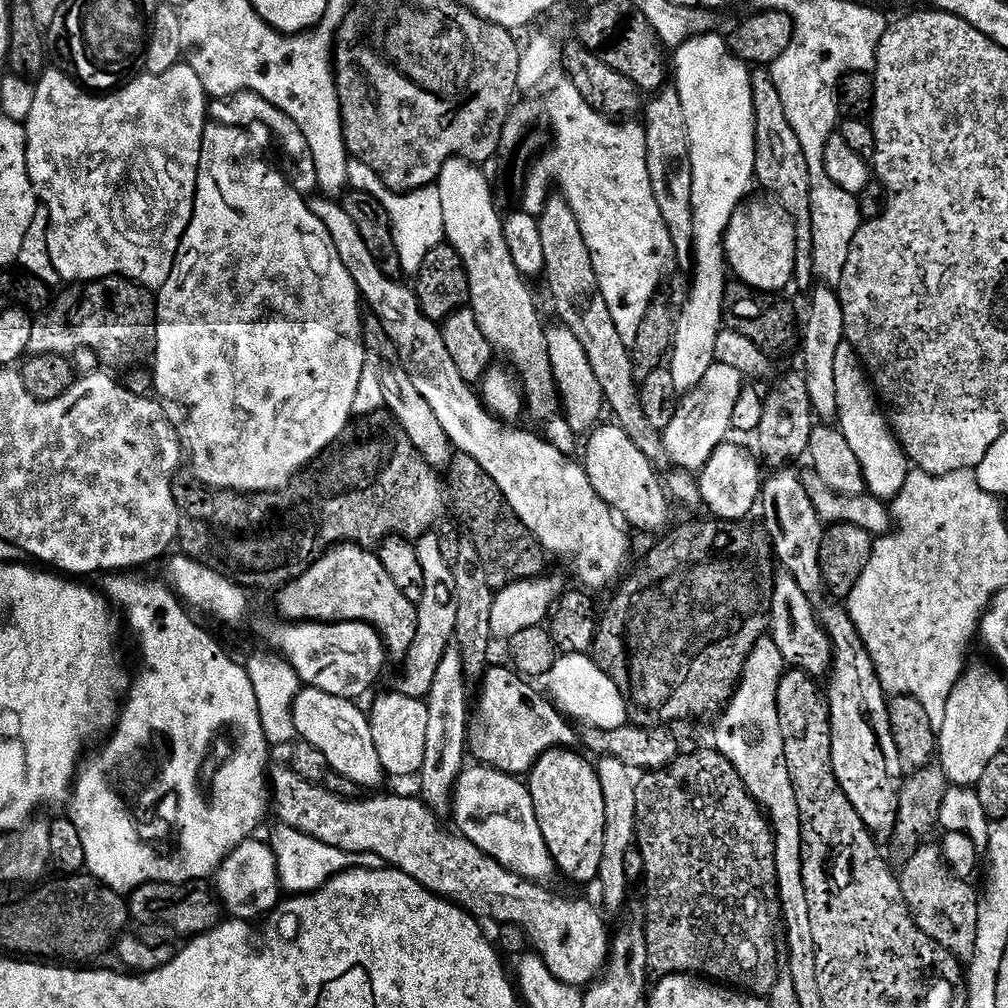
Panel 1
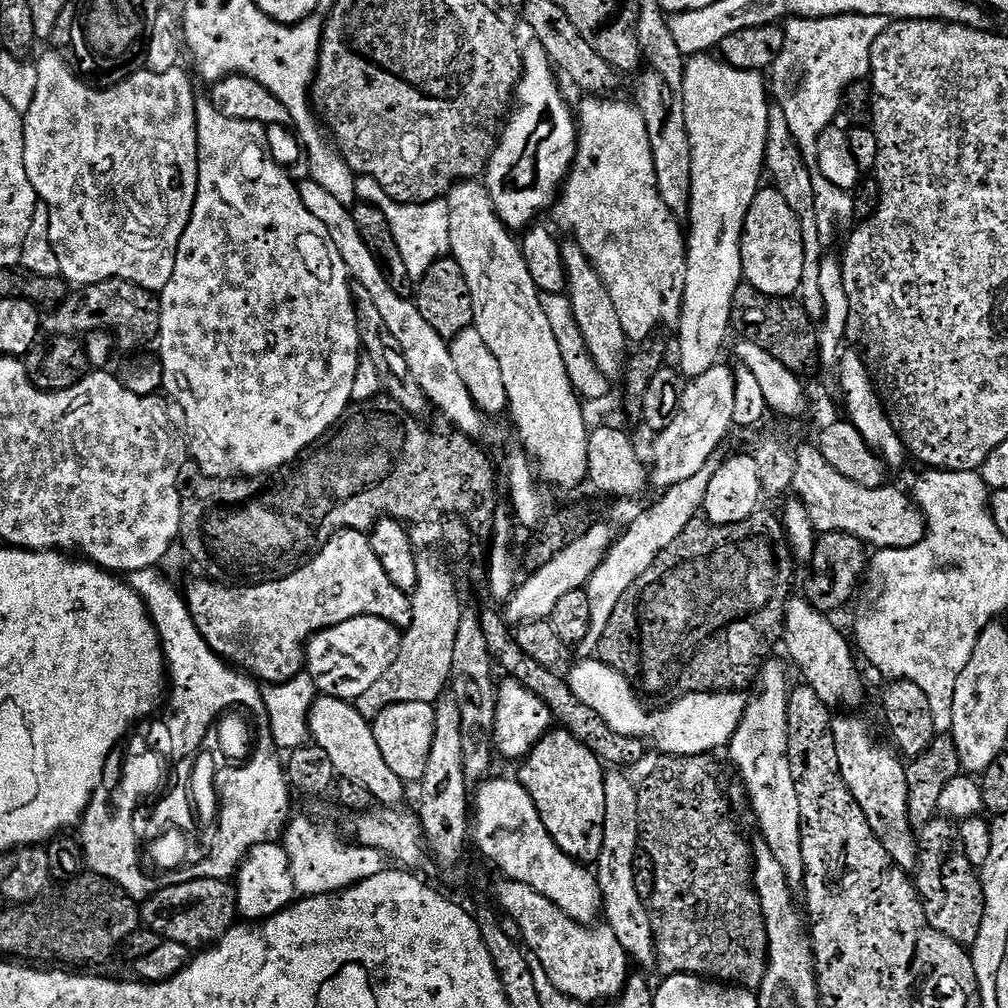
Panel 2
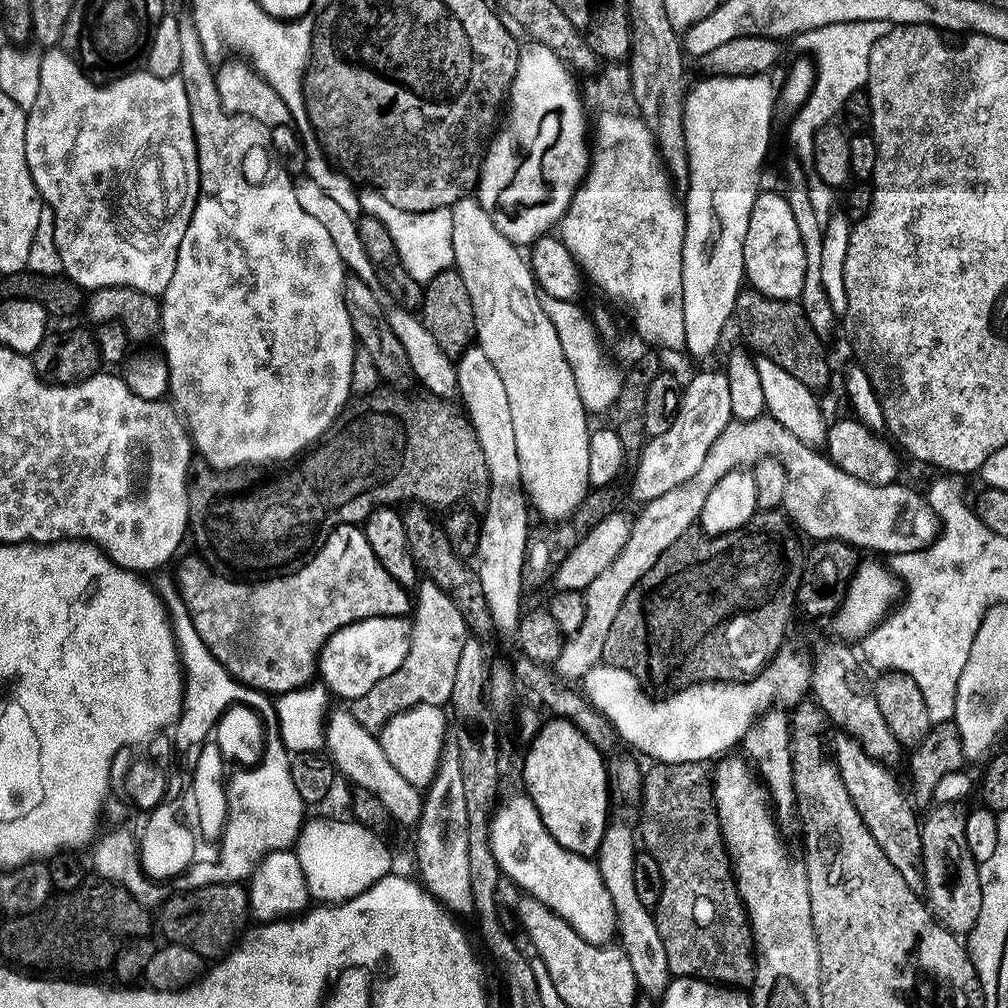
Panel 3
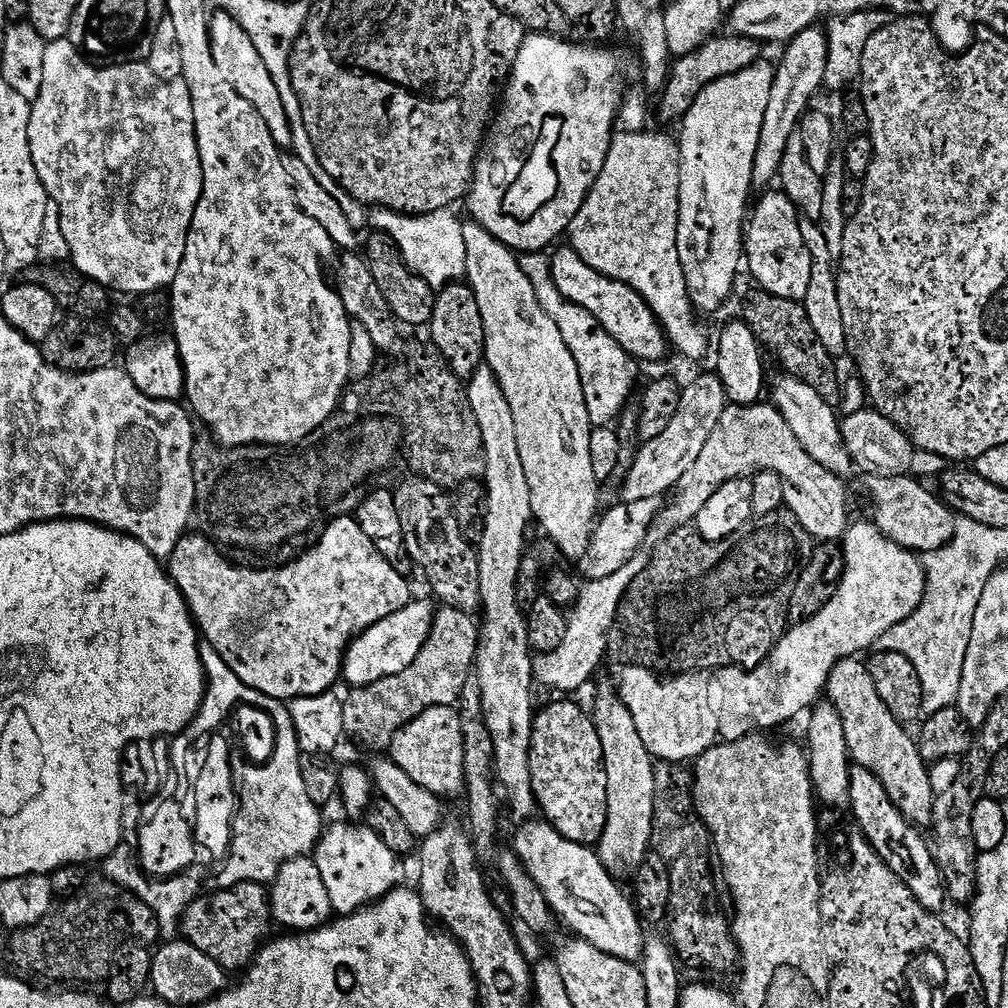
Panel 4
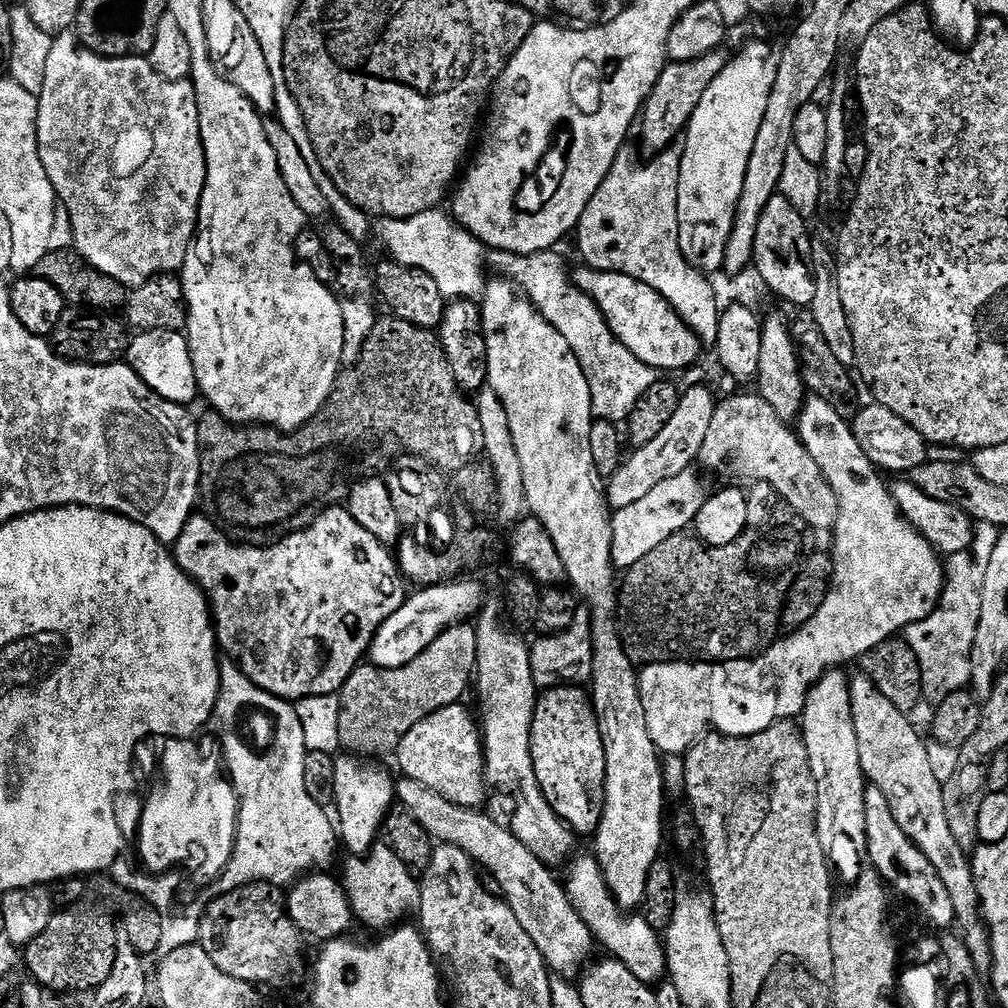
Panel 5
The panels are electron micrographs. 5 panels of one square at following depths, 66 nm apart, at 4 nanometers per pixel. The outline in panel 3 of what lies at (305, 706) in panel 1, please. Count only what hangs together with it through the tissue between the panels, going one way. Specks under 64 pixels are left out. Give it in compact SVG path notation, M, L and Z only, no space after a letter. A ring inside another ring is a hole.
M333 711L327 723L327 755L335 765L337 773L348 780L353 780L357 789L374 794L382 801L382 806L398 825L415 829L424 814L424 796L421 789L410 786L394 766L390 766L390 758L386 758L386 750L382 750L379 739L367 732L352 716L351 711Z

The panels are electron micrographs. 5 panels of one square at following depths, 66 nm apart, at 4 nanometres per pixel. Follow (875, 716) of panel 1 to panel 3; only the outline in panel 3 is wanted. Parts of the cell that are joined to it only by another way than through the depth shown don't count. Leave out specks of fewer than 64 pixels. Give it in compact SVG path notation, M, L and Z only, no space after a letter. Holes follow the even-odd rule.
M840 734L837 738L834 759L854 806L858 806L858 814L862 814L862 822L866 822L870 834L874 834L874 842L882 846L886 858L890 858L898 874L906 878L906 886L910 886L918 894L923 893L926 888L926 875L922 820L921 817L916 817L911 802L904 797L904 792L892 773L895 771L889 765L879 764L877 760L870 758L870 754L862 750L860 743L847 734Z

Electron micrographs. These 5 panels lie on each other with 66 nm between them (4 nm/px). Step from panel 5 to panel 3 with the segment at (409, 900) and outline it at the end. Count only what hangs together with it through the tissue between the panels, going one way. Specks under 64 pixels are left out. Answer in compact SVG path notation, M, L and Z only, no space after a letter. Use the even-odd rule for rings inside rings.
M309 819L294 851L304 867L313 897L328 906L345 904L393 875L392 852L380 839L372 829L355 822Z

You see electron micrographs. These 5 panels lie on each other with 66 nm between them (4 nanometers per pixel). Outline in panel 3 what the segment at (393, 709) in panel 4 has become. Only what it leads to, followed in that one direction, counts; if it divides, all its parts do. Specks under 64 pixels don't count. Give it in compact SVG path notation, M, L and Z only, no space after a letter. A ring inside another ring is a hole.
M424 582L419 585L418 593L414 600L414 632L412 646L409 657L403 663L400 670L395 671L390 677L382 679L368 694L351 701L350 711L352 716L367 732L379 734L384 731L385 726L398 714L409 712L412 708L417 708L425 704L435 708L444 708L449 703L454 694L454 682L458 675L458 665L461 663L462 650L466 650L470 639L468 623L466 618L462 618L462 610L454 606L452 599L438 587L437 584Z

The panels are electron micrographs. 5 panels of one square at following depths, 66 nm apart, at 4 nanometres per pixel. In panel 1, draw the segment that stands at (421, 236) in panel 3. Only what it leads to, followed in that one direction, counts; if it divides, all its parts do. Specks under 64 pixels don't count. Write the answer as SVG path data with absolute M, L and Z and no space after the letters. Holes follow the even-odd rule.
M352 160L348 165L348 183L357 192L369 192L390 214L394 242L398 246L400 271L408 278L414 278L426 262L426 254L434 250L434 246L445 243L444 223L442 222L442 198L435 186L415 188L412 192L394 192L386 187L382 178L370 170L361 160Z

